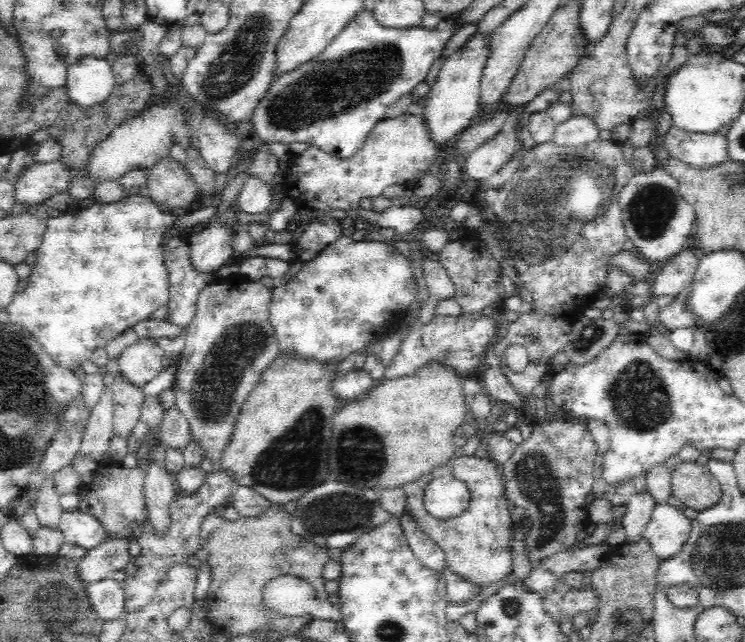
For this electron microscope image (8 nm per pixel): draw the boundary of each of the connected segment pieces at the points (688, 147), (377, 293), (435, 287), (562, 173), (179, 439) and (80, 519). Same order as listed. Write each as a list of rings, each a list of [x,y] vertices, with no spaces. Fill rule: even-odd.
[[[672,125],[665,134],[664,149],[699,169],[708,169],[726,162],[728,137],[718,133],[692,133]]]
[[[345,235],[338,239],[335,245],[328,246],[320,256],[304,264],[290,281],[272,288],[269,322],[274,330],[275,339],[279,346],[279,357],[297,358],[298,360],[315,362],[317,365],[326,366],[328,364],[334,364],[334,362],[342,362],[348,356],[352,356],[352,354],[364,354],[364,356],[368,356],[371,354],[370,346],[372,344],[390,332],[393,332],[404,323],[408,306],[412,302],[415,302],[418,289],[409,264],[411,262],[399,254],[394,247],[382,242],[358,241],[356,238],[350,238]]]
[[[424,258],[420,262],[420,272],[422,272],[422,282],[426,286],[428,298],[423,302],[419,313],[418,324],[426,325],[434,319],[432,316],[434,306],[436,306],[439,300],[454,297],[455,288],[448,271],[439,261],[434,262]]]
[[[614,138],[598,139],[582,146],[560,145],[554,139],[538,143],[525,151],[522,166],[508,182],[501,188],[489,187],[484,192],[484,204],[488,205],[483,212],[487,219],[484,227],[501,235],[500,247],[506,255],[506,264],[516,268],[518,278],[532,296],[528,312],[519,313],[520,316],[514,322],[508,323],[506,336],[497,338],[492,346],[505,377],[528,402],[532,390],[542,382],[544,376],[552,373],[552,358],[565,350],[572,336],[574,310],[587,307],[595,301],[604,284],[608,265],[625,252],[624,244],[628,237],[622,212],[621,216],[604,216],[612,204],[617,204],[620,192],[637,173],[634,165],[626,160],[623,145]],[[512,344],[522,345],[526,349],[529,361],[522,372],[514,372],[507,366],[505,352]]]
[[[173,406],[165,410],[155,435],[168,445],[169,450],[181,451],[191,441],[192,431],[188,419]]]
[[[80,510],[64,512],[59,531],[63,534],[64,543],[78,546],[86,551],[106,541],[104,531],[96,518]]]

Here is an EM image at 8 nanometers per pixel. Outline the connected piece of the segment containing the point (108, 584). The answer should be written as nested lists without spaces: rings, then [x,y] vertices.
[[[113,577],[90,584],[84,589],[83,595],[88,597],[88,604],[104,623],[120,616],[126,602],[121,582]]]

